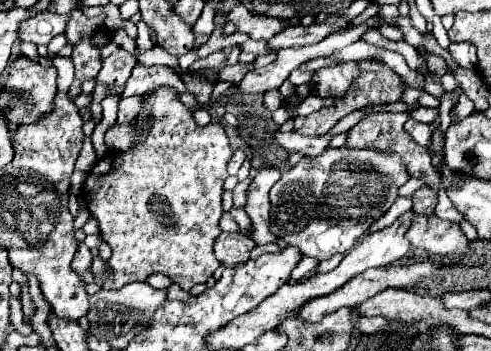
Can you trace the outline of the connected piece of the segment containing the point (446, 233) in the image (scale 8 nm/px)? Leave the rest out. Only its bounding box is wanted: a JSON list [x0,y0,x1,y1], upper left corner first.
[406,216,468,256]

